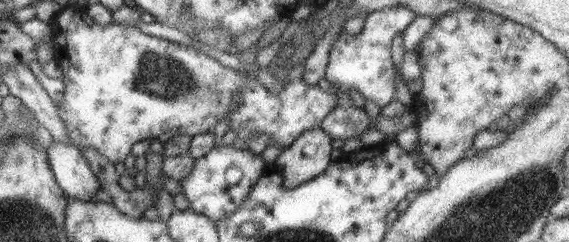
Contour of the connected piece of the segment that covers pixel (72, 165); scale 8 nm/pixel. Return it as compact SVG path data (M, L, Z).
M53 140L46 148L46 157L53 178L65 195L82 201L97 202L94 192L100 188L100 184L91 174L80 149Z

